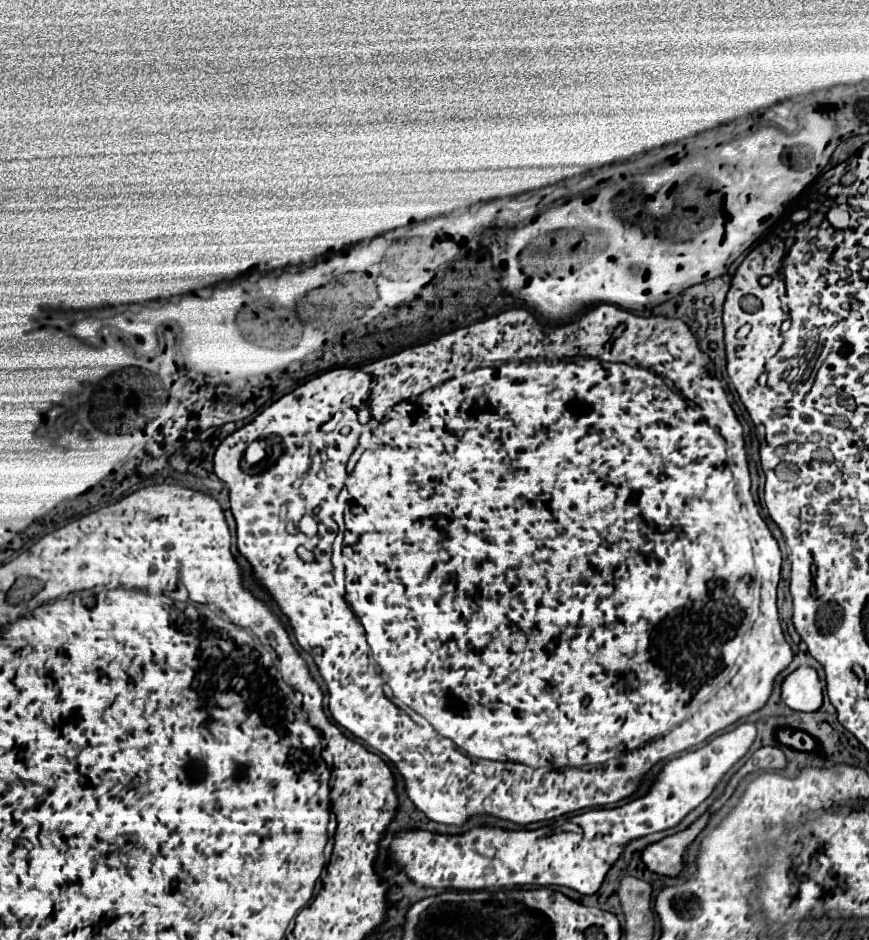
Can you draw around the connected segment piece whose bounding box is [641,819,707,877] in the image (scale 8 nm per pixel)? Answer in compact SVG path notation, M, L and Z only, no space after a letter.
M697 819L695 823L691 823L687 829L669 835L657 843L651 843L643 849L643 863L659 873L659 875L677 875L683 869L683 853L685 847L699 835L699 831L705 827L707 819Z

